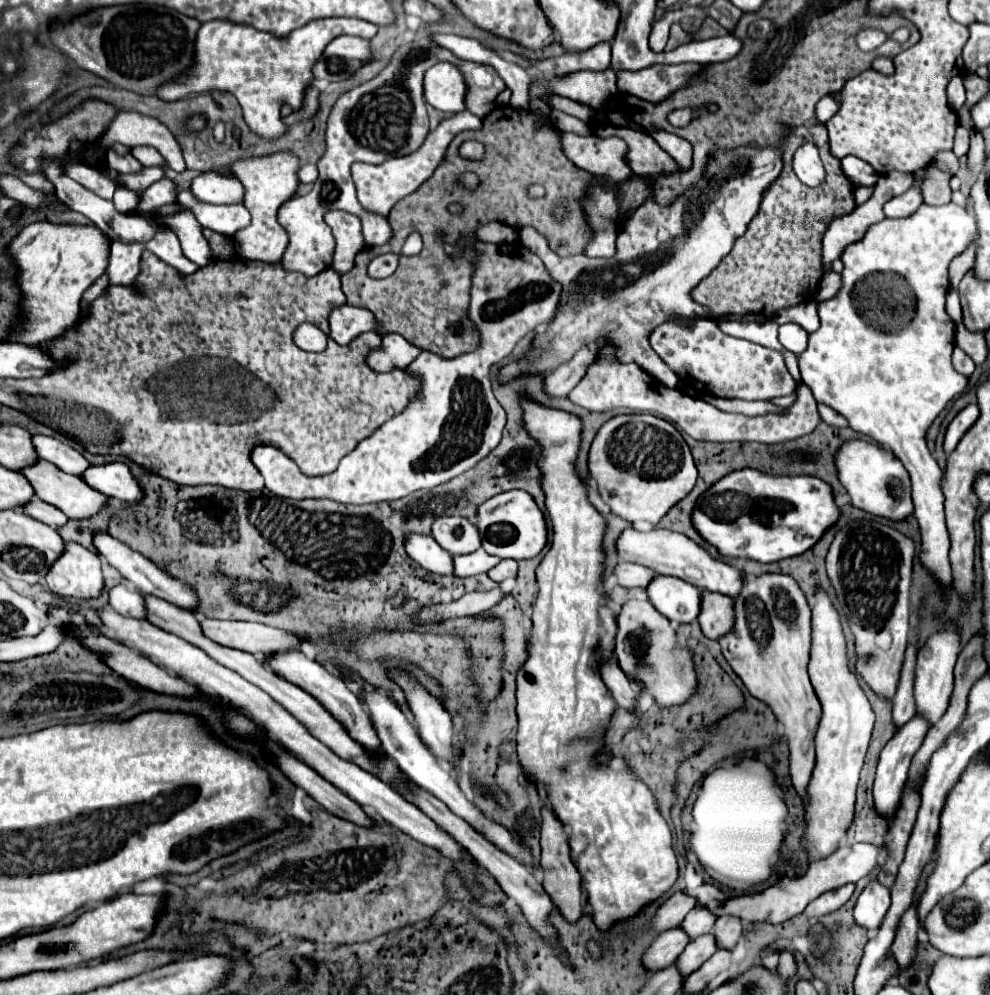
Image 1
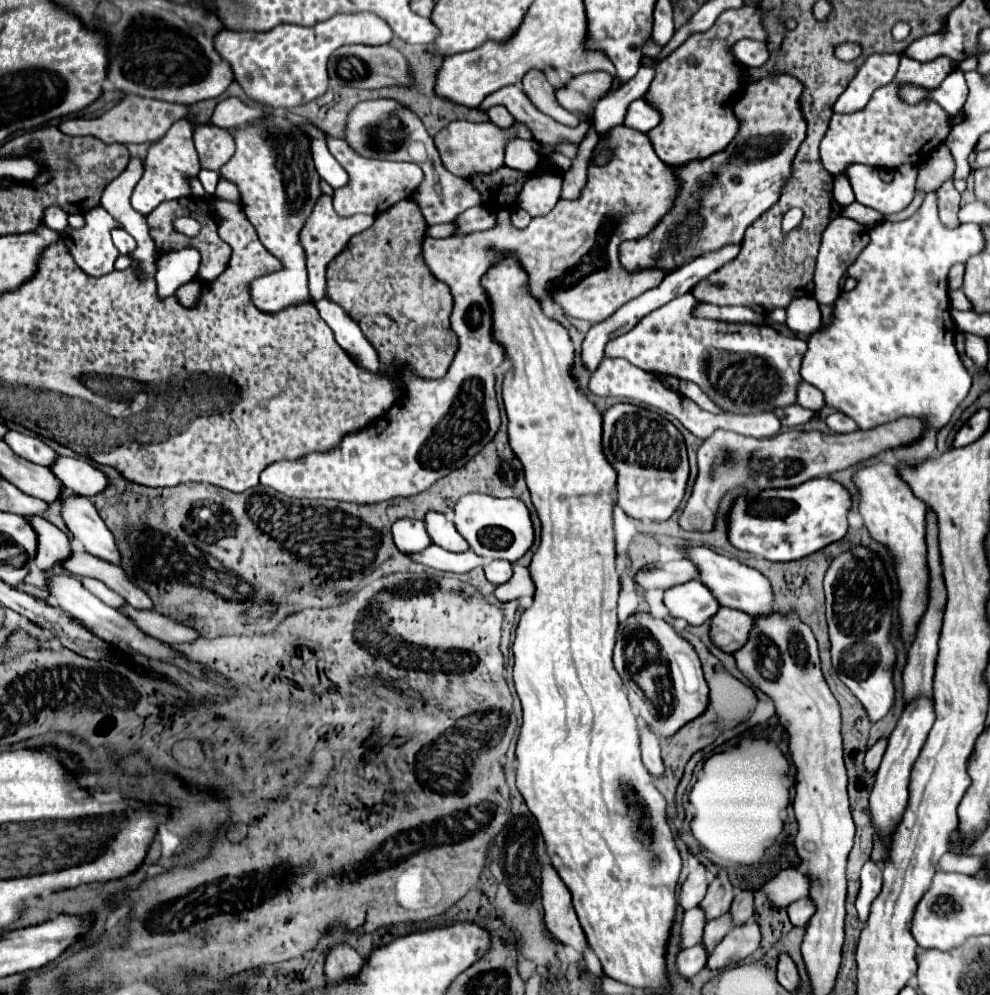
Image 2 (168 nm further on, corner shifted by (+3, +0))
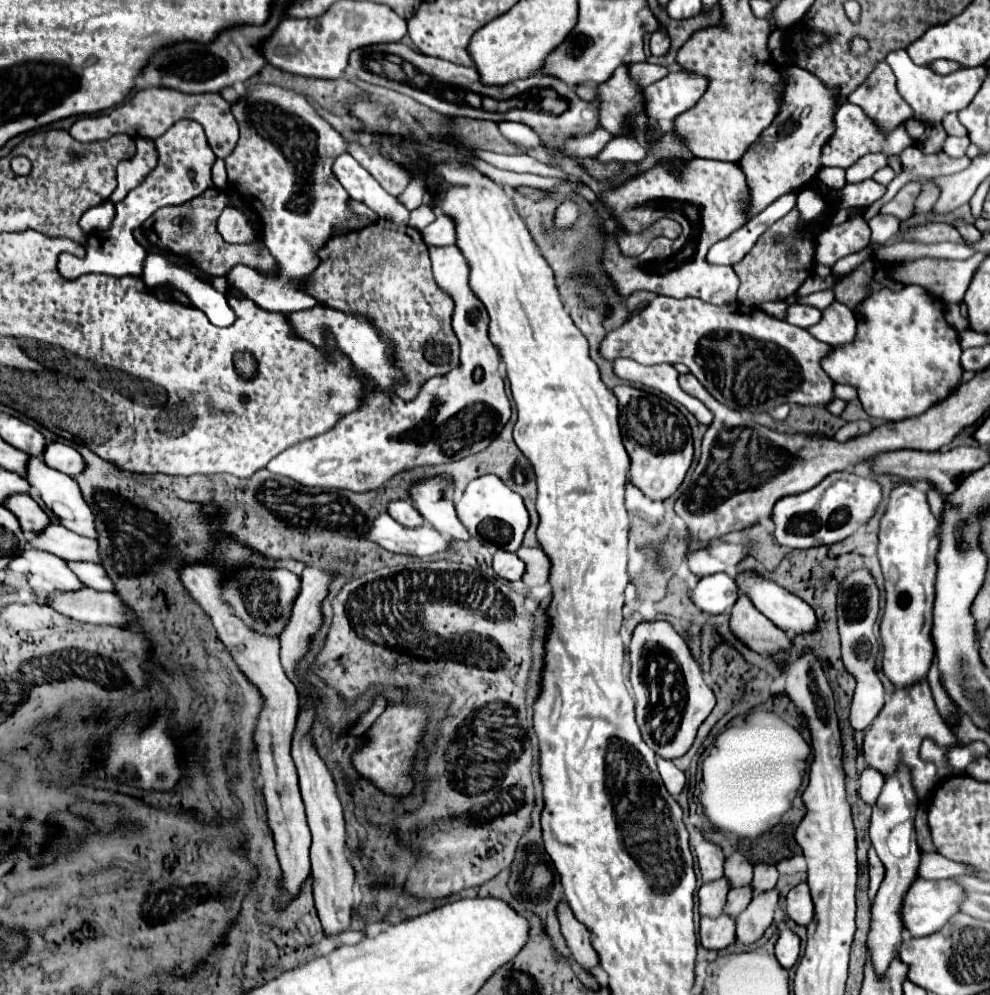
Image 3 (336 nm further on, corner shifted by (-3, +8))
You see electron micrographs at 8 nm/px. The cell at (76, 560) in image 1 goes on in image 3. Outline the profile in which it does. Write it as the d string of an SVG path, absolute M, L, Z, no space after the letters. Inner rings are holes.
M25 493L9 497L3 505L11 513L15 513L15 517L19 519L21 529L27 531L27 533L37 533L37 531L45 529L47 523L49 523L49 517L45 515L45 511L29 495L25 495Z

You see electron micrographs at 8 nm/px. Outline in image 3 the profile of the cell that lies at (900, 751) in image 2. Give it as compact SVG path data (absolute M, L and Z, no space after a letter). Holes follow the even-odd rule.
M901 767L895 777L889 777L883 785L883 791L873 805L873 815L871 815L871 827L869 827L869 837L873 843L873 849L877 851L879 859L885 865L885 879L871 903L871 927L867 933L867 951L871 957L871 965L875 969L875 975L879 979L885 977L887 965L893 961L897 955L897 947L903 941L903 925L901 925L901 901L911 887L911 883L917 877L917 867L919 867L919 857L921 851L915 841L915 813L917 813L917 801L915 801L915 791L911 785L909 771Z

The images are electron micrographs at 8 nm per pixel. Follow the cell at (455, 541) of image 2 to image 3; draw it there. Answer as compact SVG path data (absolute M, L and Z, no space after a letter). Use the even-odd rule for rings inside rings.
M429 477L423 481L415 481L411 489L407 491L411 503L415 509L443 535L449 535L453 539L467 541L469 533L463 527L463 523L457 517L455 505L453 505L453 481L451 477Z

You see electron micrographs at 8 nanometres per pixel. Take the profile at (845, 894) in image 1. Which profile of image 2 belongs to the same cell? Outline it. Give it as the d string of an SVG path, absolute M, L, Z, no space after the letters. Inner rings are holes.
M805 897L805 899L799 899L799 901L791 903L787 907L787 913L789 913L789 919L791 919L793 925L805 927L809 923L809 919L813 917L815 907L813 907L813 901L809 897Z

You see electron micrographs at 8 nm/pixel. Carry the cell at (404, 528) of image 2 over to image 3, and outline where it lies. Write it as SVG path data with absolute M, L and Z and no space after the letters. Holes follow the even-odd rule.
M397 499L397 501L391 501L387 505L387 511L389 515L399 521L401 525L407 525L407 527L419 527L423 523L423 517L419 515L419 511L407 501L407 499Z

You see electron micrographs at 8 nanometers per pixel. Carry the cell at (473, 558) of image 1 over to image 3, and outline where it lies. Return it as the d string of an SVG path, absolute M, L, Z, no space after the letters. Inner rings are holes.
M387 513L379 515L373 521L369 533L365 533L363 537L393 553L417 555L417 557L427 557L445 551L451 541L449 537L437 533L433 527L421 525L419 529L407 529L399 525L395 519L391 519Z

